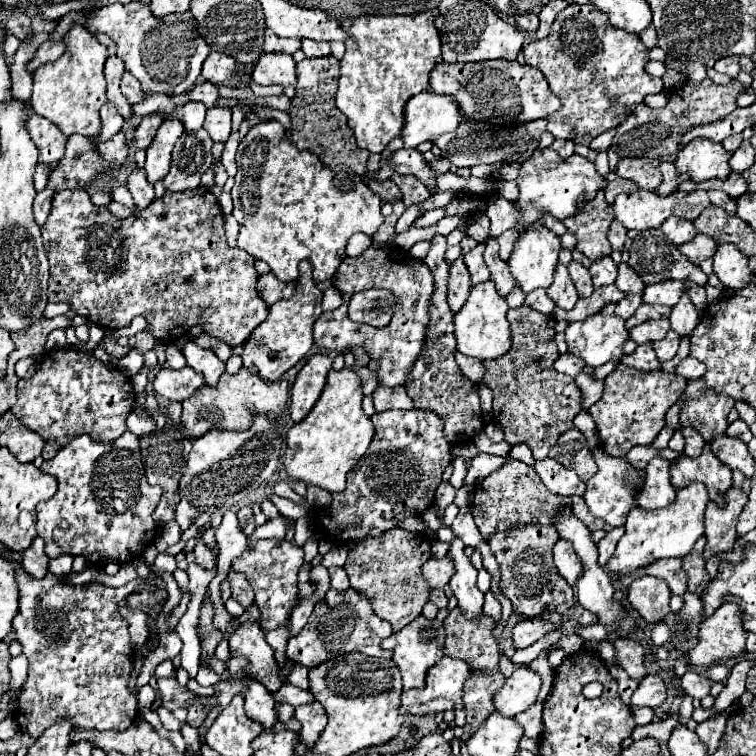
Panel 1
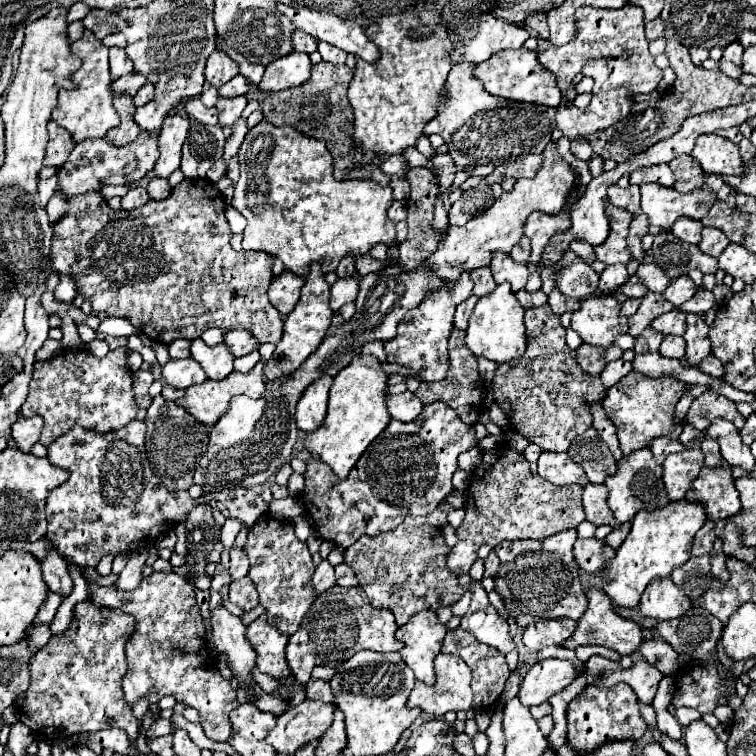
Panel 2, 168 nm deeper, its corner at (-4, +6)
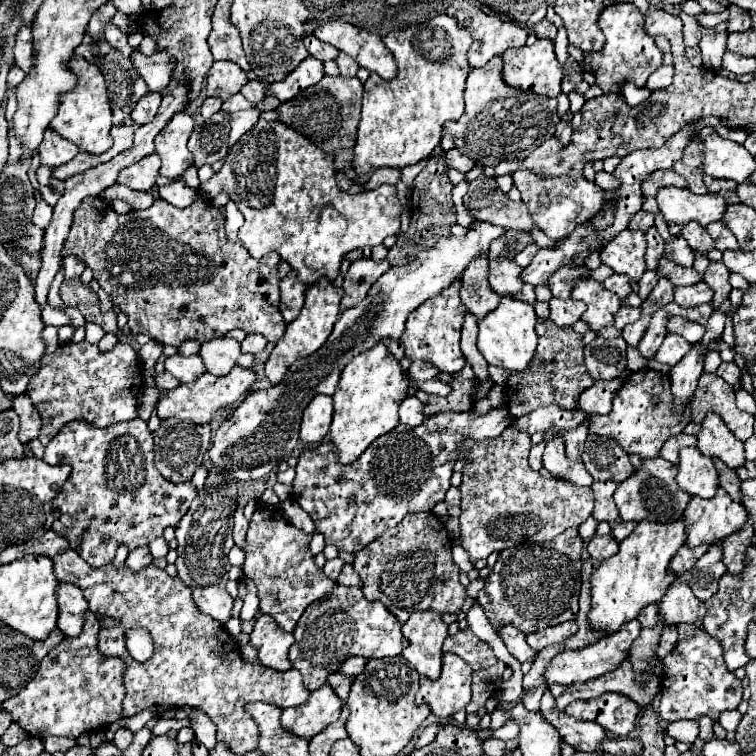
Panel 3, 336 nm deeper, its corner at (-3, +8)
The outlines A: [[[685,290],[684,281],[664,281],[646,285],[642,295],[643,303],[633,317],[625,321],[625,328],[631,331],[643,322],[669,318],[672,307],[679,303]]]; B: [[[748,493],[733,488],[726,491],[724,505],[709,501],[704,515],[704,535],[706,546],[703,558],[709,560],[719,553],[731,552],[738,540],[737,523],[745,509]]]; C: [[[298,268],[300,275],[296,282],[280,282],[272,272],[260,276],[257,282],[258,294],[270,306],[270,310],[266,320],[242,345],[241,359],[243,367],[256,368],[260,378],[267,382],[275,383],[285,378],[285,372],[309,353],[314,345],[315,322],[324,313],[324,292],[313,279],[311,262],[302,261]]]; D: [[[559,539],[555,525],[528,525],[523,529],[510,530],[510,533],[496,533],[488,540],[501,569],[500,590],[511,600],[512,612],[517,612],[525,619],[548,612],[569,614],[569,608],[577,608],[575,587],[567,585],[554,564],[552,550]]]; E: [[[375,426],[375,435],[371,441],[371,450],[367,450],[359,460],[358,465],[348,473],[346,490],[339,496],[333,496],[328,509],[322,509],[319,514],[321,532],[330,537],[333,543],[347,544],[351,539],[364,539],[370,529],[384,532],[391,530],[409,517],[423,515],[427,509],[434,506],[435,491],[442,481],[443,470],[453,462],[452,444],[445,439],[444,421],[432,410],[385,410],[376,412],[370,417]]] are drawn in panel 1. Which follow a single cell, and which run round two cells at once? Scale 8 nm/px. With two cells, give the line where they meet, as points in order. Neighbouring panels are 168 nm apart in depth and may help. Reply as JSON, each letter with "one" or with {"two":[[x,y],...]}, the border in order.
{"A":{"two":[[643,303],[665,304],[671,307]]},"B":"one","C":{"two":[[296,282],[295,289],[290,297],[270,306]]},"D":"one","E":"one"}

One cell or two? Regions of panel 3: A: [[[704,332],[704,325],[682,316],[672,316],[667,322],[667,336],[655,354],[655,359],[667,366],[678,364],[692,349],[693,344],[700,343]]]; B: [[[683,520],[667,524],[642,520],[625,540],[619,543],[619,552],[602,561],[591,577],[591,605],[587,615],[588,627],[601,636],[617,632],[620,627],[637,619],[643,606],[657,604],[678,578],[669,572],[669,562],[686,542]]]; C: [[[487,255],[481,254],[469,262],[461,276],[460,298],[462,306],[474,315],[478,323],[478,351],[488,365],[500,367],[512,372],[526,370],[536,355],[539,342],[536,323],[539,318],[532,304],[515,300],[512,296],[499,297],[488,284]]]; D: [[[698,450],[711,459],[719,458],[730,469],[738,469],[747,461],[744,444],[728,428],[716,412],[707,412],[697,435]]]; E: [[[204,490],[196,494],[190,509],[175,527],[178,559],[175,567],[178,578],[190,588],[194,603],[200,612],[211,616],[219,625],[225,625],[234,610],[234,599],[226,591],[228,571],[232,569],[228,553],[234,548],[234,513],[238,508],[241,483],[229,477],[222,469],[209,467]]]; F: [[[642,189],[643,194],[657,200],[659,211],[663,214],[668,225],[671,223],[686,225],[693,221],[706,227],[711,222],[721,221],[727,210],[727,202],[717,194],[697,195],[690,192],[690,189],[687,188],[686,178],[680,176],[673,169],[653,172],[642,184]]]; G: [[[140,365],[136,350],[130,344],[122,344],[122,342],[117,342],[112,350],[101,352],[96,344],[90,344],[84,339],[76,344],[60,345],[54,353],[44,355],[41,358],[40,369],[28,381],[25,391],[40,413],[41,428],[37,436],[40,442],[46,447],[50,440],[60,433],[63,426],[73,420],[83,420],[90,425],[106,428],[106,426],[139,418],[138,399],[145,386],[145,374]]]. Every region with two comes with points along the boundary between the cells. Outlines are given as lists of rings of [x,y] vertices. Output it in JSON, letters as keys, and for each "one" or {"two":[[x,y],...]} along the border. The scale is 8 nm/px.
{"A":{"two":[[667,333],[677,333],[691,345]]},"B":"one","C":{"two":[[501,297],[498,305],[478,323]]},"D":"one","E":"one","F":{"two":[[686,187],[665,186],[657,192],[655,197]]},"G":"one"}

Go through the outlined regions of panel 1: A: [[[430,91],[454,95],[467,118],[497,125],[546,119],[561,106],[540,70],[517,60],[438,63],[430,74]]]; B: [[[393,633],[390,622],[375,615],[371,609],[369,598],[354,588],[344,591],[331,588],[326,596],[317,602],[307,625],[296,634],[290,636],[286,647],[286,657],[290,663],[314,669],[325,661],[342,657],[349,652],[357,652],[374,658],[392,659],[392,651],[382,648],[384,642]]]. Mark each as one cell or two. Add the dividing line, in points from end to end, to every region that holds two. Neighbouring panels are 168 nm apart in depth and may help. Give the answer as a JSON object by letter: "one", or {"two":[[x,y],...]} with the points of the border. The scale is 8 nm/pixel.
{"A":"one","B":"one"}

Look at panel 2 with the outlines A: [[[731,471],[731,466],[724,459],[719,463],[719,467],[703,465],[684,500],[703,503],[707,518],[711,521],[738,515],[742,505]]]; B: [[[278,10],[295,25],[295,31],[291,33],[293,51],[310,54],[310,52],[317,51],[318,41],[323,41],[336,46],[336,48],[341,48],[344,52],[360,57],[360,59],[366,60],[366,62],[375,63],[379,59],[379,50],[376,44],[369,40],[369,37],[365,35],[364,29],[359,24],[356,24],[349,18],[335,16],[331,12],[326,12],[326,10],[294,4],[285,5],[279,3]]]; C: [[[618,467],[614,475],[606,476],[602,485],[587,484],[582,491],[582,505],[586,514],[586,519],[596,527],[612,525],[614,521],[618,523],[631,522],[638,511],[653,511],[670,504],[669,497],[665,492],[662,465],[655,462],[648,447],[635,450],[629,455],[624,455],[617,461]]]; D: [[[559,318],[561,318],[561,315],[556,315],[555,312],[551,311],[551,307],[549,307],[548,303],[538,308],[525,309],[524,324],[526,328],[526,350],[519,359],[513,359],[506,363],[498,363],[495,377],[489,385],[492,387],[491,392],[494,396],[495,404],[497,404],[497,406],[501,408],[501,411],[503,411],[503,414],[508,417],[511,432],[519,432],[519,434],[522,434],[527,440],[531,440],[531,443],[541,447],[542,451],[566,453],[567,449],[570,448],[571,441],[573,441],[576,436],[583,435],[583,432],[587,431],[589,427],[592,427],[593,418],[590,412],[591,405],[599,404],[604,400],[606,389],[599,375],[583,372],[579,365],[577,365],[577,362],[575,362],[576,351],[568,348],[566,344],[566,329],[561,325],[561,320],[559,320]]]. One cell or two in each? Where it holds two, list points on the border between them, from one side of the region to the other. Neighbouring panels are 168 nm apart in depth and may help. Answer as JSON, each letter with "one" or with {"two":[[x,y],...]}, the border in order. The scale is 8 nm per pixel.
{"A":"one","B":{"two":[[295,29],[301,29],[312,35],[317,41]]},"C":{"two":[[602,485],[607,493],[606,503],[615,520]]},"D":"one"}

